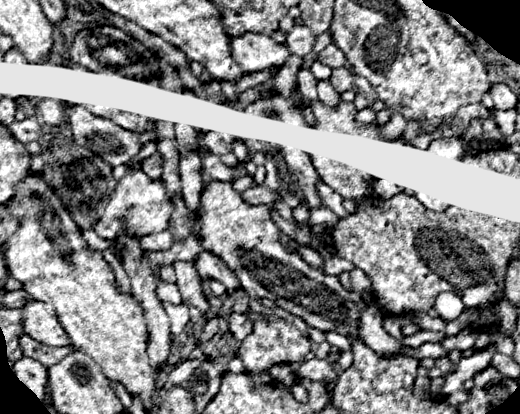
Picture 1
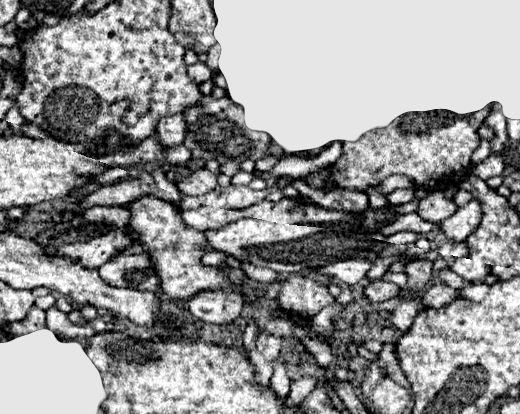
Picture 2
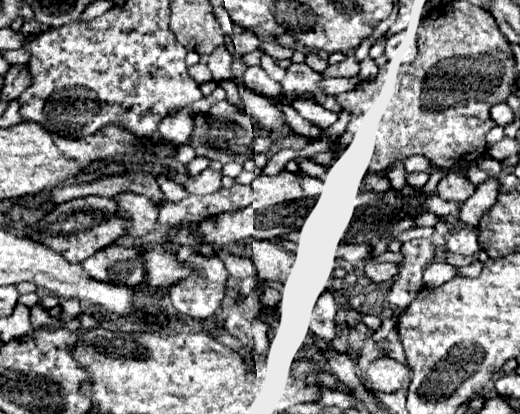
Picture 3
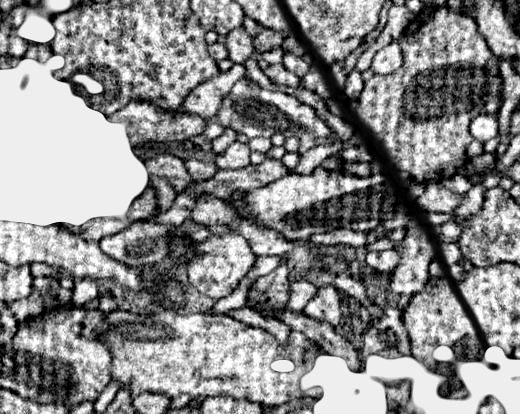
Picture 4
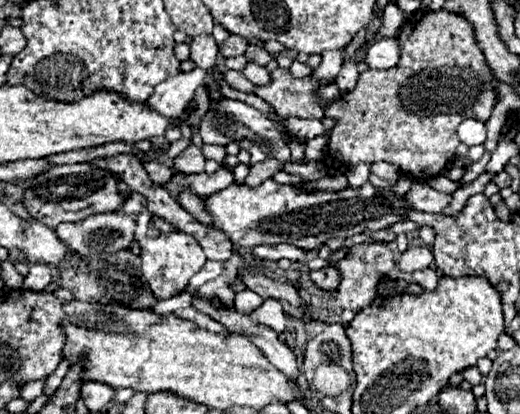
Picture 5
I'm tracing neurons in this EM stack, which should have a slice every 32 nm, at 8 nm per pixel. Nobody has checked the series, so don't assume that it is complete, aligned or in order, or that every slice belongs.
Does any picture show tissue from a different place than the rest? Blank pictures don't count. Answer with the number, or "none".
none

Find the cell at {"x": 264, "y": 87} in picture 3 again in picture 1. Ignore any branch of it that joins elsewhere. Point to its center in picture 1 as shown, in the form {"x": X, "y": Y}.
{"x": 307, "y": 83}

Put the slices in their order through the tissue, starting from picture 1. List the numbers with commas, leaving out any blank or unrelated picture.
1, 5, 4, 3, 2

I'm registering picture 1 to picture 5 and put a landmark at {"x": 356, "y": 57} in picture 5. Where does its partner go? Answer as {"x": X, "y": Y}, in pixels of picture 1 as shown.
{"x": 417, "y": 140}

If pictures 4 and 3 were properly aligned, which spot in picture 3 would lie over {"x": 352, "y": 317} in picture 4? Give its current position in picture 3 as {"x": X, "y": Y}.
{"x": 348, "y": 327}

